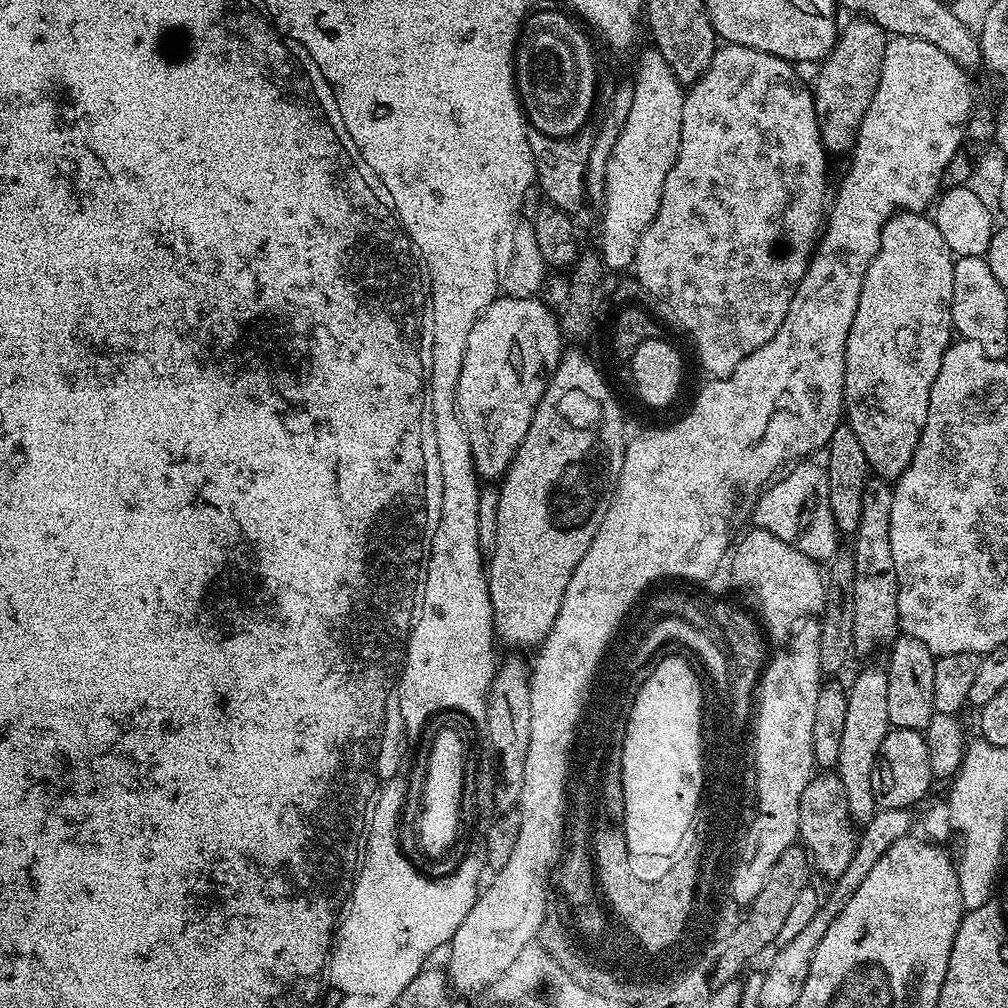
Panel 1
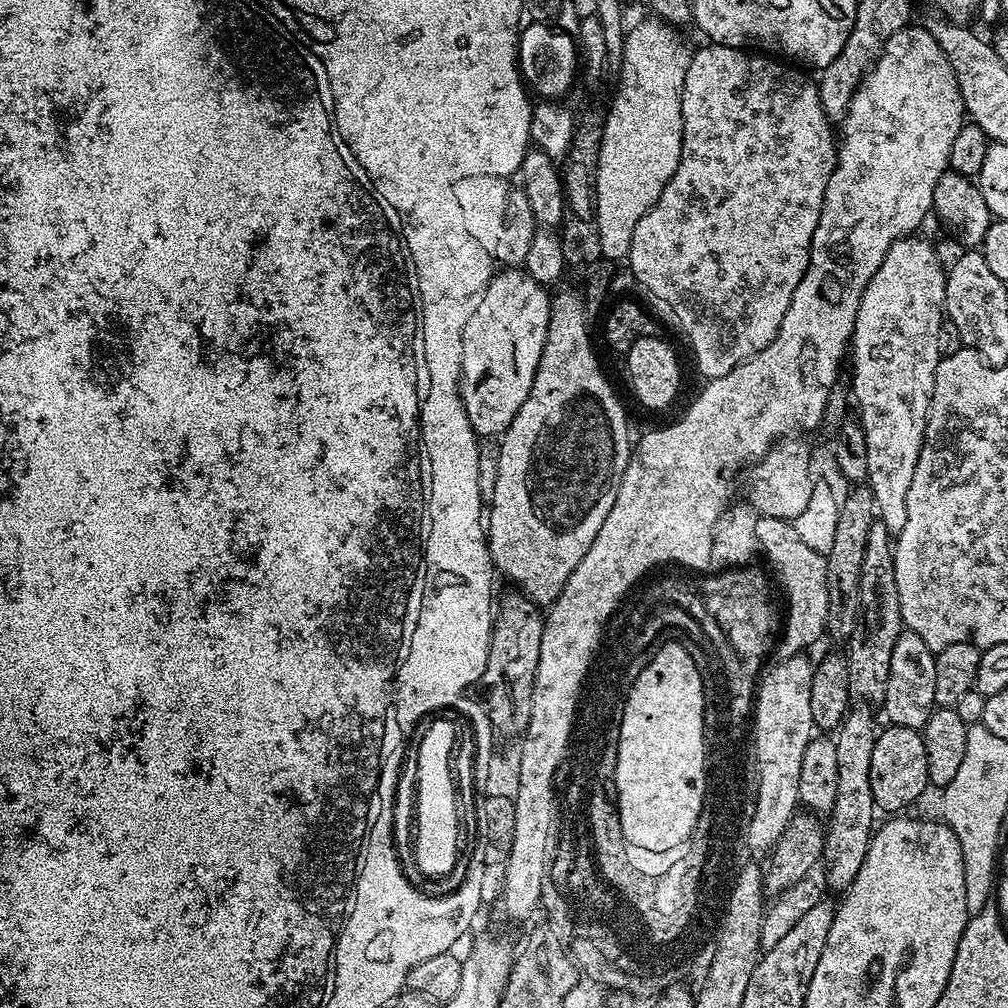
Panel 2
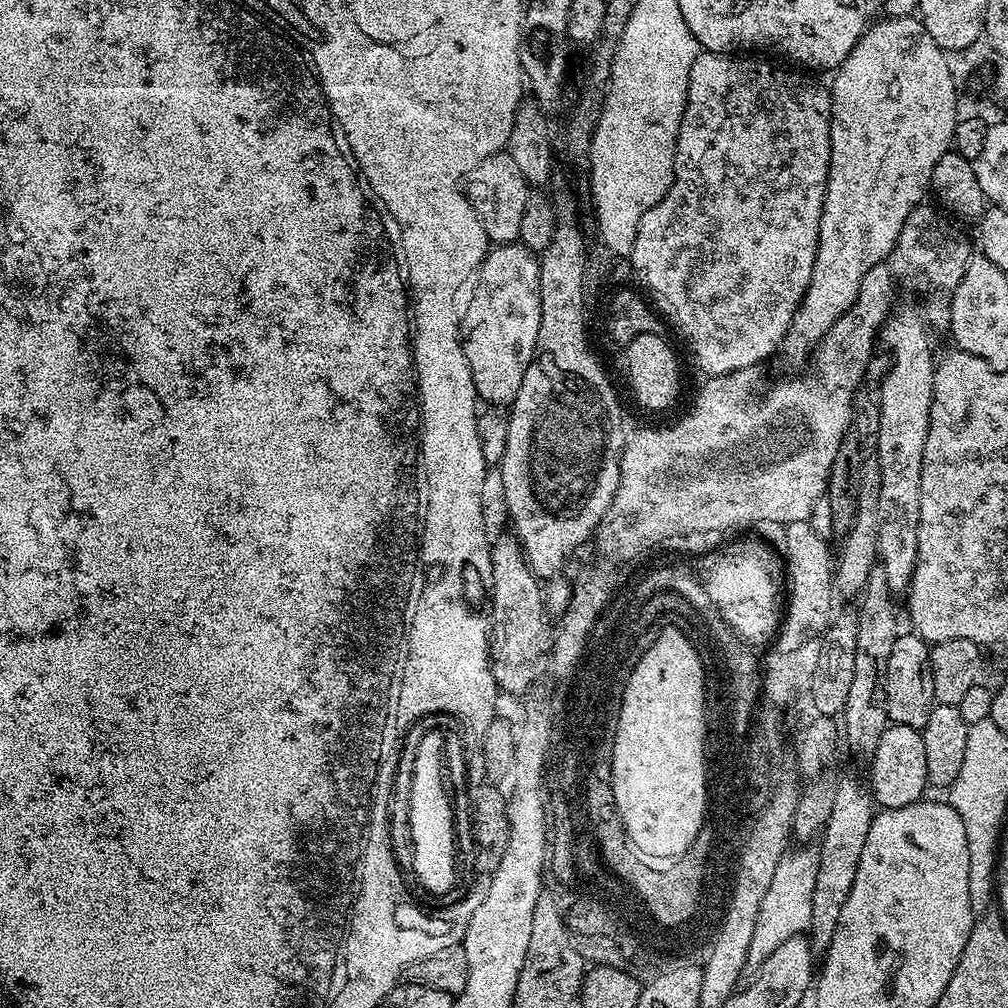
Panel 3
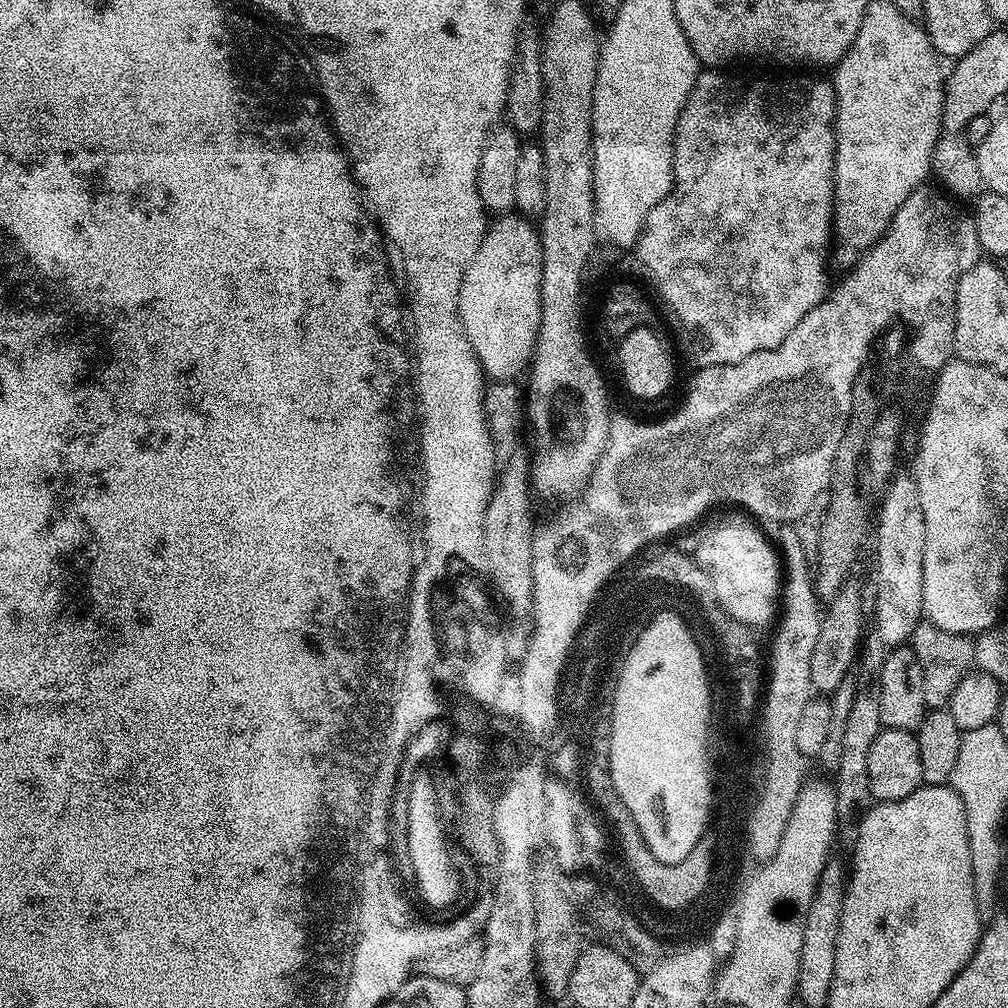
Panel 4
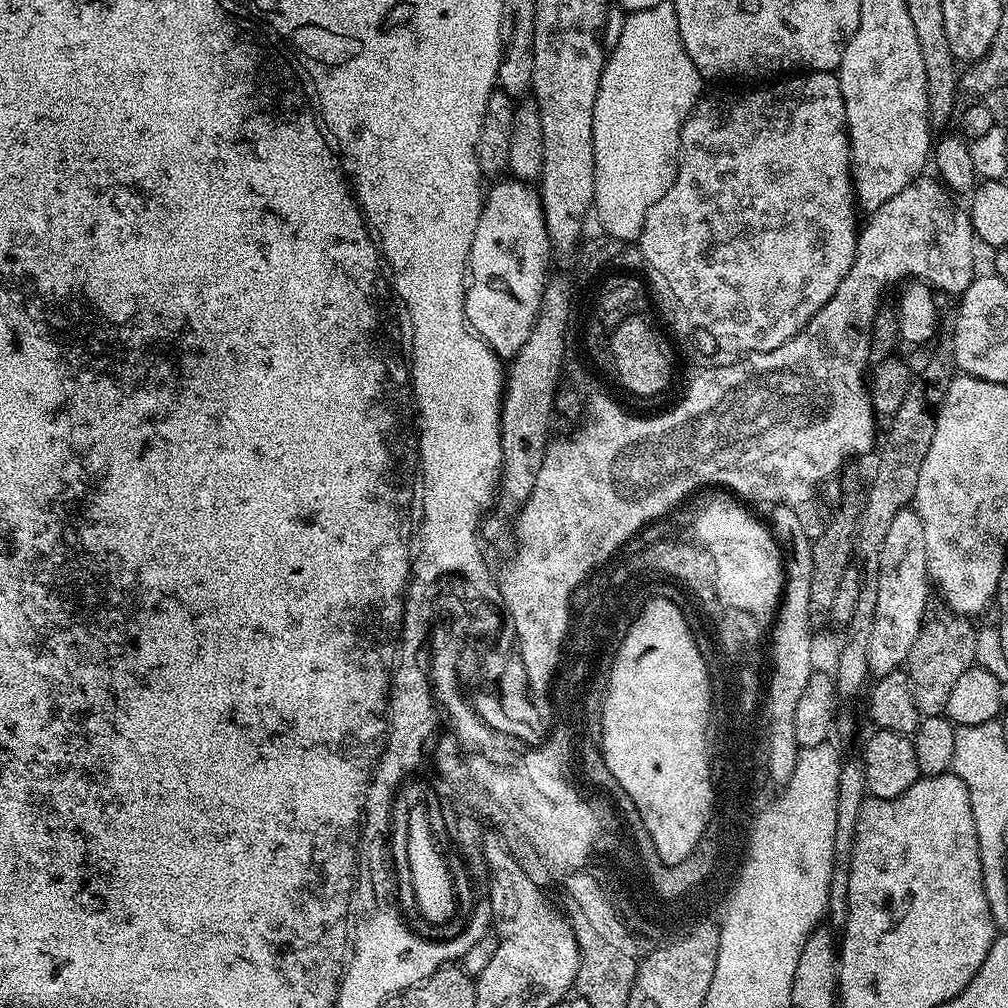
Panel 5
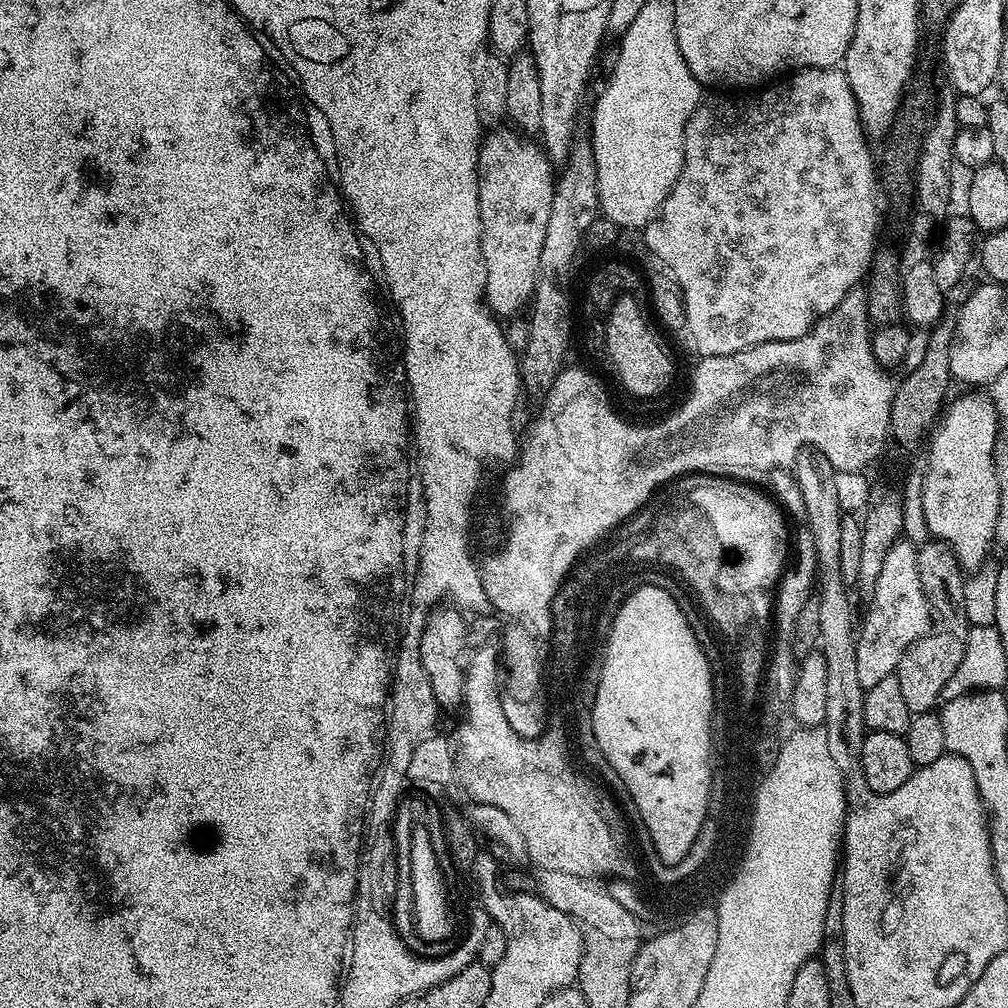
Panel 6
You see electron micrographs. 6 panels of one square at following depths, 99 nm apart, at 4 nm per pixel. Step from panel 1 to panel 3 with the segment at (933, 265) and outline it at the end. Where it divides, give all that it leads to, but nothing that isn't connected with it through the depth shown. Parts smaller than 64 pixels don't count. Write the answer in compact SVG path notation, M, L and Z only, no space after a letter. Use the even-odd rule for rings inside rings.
M912 308L905 312L893 311L884 321L878 337L881 345L892 348L888 372L878 384L881 417L874 437L874 455L882 474L882 491L878 498L878 564L883 568L888 588L894 594L907 593L912 585L918 554L922 450L926 446L932 405L932 344L928 341L929 329L921 313L917 309L916 312Z

